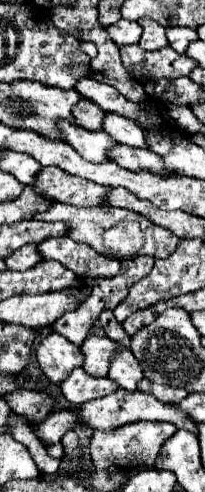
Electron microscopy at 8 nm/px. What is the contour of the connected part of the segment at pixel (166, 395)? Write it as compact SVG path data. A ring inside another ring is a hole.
M146 377L138 383L138 389L146 391L146 393L152 393L162 403L178 403L188 395L186 389L176 389L176 387L170 387L170 385L158 385L158 383L152 383Z

